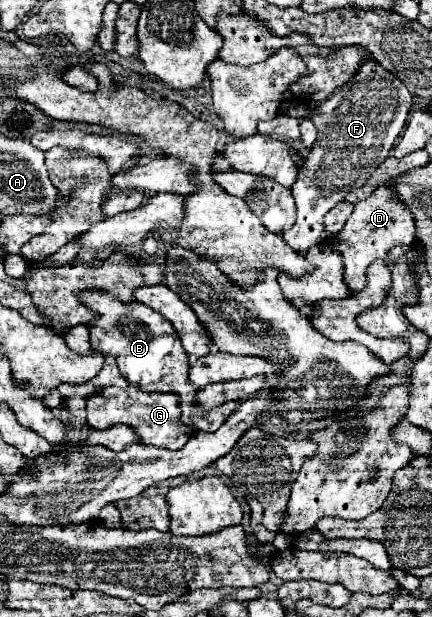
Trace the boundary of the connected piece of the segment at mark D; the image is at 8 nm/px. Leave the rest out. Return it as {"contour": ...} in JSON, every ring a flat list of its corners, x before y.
{"contour":[[378,187,368,199,354,205,354,213,350,215,344,229,334,237,336,249,344,259,344,277,348,287,356,293,366,287,368,267,376,259,386,259,388,251,396,245,410,245,416,241,416,227,412,213,392,195,390,187]]}

